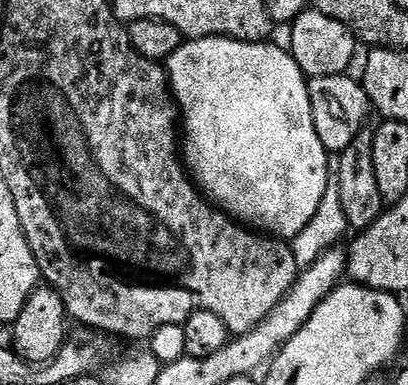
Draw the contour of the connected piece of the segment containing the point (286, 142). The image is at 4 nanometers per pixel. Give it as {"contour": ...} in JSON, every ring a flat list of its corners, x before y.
{"contour":[[222,36,191,38,171,55,165,67,173,99,181,113,181,156,191,179,228,216,260,233,270,234,276,238,294,238,301,234,301,230,305,230,305,226,309,226,313,214,317,214,317,206,321,206,321,198,325,198,327,179,333,168,332,165,327,165,329,159,327,147,321,142,321,138,317,138,308,77,304,76,286,47,278,48,271,43]]}

